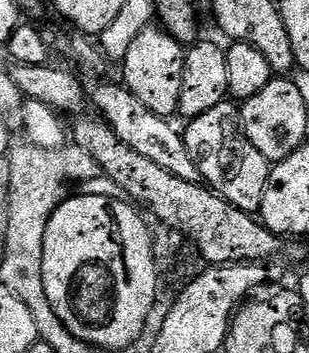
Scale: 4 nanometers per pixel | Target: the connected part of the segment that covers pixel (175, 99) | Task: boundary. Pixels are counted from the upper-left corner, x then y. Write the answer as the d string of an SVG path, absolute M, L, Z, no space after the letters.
M151 25L136 36L136 41L128 49L128 57L120 64L121 82L144 105L160 117L170 119L178 115L180 105L180 85L184 82L184 61L187 48L174 39L166 28Z

